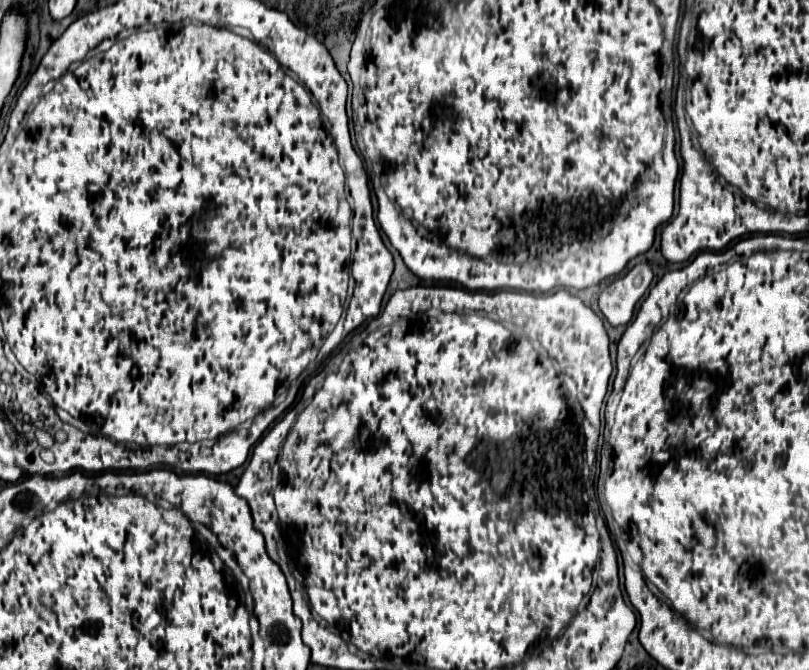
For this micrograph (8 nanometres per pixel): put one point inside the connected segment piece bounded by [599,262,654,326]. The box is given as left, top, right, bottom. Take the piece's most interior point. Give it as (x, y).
(617, 302)

